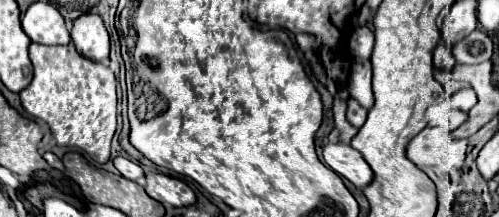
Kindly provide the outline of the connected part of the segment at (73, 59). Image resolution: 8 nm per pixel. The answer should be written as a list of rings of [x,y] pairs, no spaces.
[[[30,45],[34,65],[32,83],[20,93],[22,107],[28,115],[48,123],[56,145],[87,154],[96,163],[110,159],[110,141],[116,131],[116,81],[114,73],[96,61],[78,55],[70,45]]]

